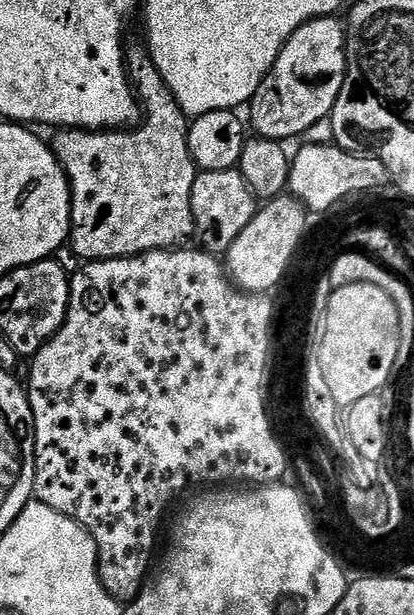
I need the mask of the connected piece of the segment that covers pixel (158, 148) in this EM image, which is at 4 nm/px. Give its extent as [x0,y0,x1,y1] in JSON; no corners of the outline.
[49,43,197,262]

